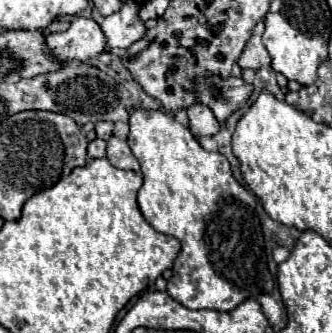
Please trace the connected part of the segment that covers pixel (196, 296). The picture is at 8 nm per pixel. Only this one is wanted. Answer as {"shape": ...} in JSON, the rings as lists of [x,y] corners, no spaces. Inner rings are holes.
{"shape":[[[130,108],[130,134],[128,144],[140,162],[144,184],[138,192],[138,206],[142,216],[162,234],[174,236],[180,242],[180,252],[174,260],[174,274],[168,280],[166,292],[190,310],[232,310],[246,298],[258,298],[272,292],[274,280],[266,266],[264,238],[256,218],[256,196],[240,186],[230,170],[228,160],[218,152],[204,150],[188,126],[178,122],[164,110]]]}

